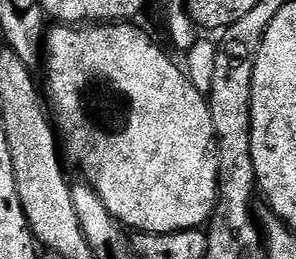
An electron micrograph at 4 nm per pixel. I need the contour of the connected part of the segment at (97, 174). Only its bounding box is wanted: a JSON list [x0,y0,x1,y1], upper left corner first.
[45,21,219,235]

